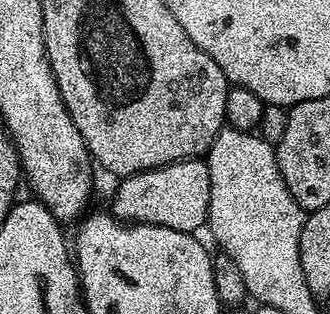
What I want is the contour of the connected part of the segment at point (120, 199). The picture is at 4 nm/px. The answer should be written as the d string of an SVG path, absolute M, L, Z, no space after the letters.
M184 158L181 162L169 162L155 170L145 170L121 179L114 190L115 218L127 224L149 224L176 228L176 232L194 234L207 225L210 181L208 168L202 158Z

